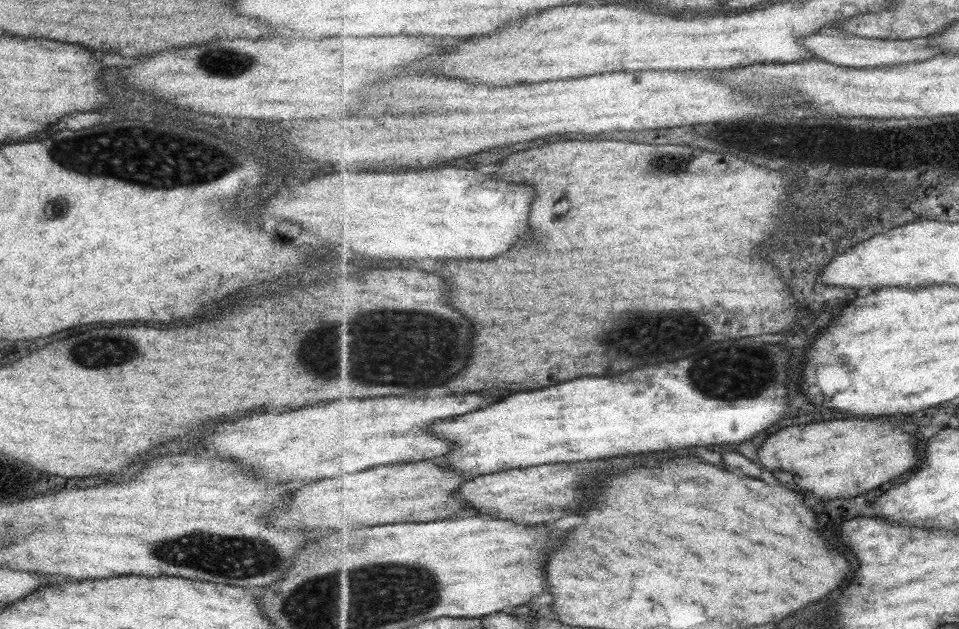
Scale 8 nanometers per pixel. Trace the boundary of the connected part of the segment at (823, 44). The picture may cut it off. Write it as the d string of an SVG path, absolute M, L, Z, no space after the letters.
M826 31L807 36L799 43L805 45L813 53L813 58L849 68L879 68L881 66L907 64L907 62L925 62L925 60L931 60L934 56L942 54L937 45L931 45L929 37L911 38L909 40L883 40L857 35L842 36L839 33Z

